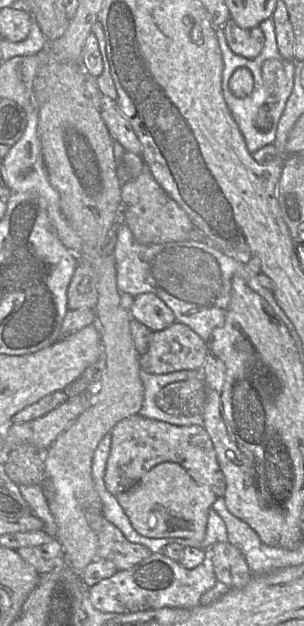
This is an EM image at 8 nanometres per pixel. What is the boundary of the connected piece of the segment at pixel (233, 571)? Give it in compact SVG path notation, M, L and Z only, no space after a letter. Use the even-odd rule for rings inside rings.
M228 539L212 545L210 559L216 579L230 589L245 587L253 576L242 552Z

